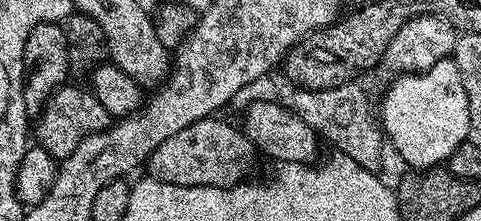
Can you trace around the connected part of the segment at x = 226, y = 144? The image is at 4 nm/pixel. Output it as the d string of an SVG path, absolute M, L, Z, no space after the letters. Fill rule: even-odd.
M206 118L199 122L191 122L179 130L179 134L171 134L167 142L163 142L148 157L147 164L153 167L152 179L162 180L184 188L229 188L240 184L249 172L249 163L255 157L253 143L245 137L244 131L221 118Z

